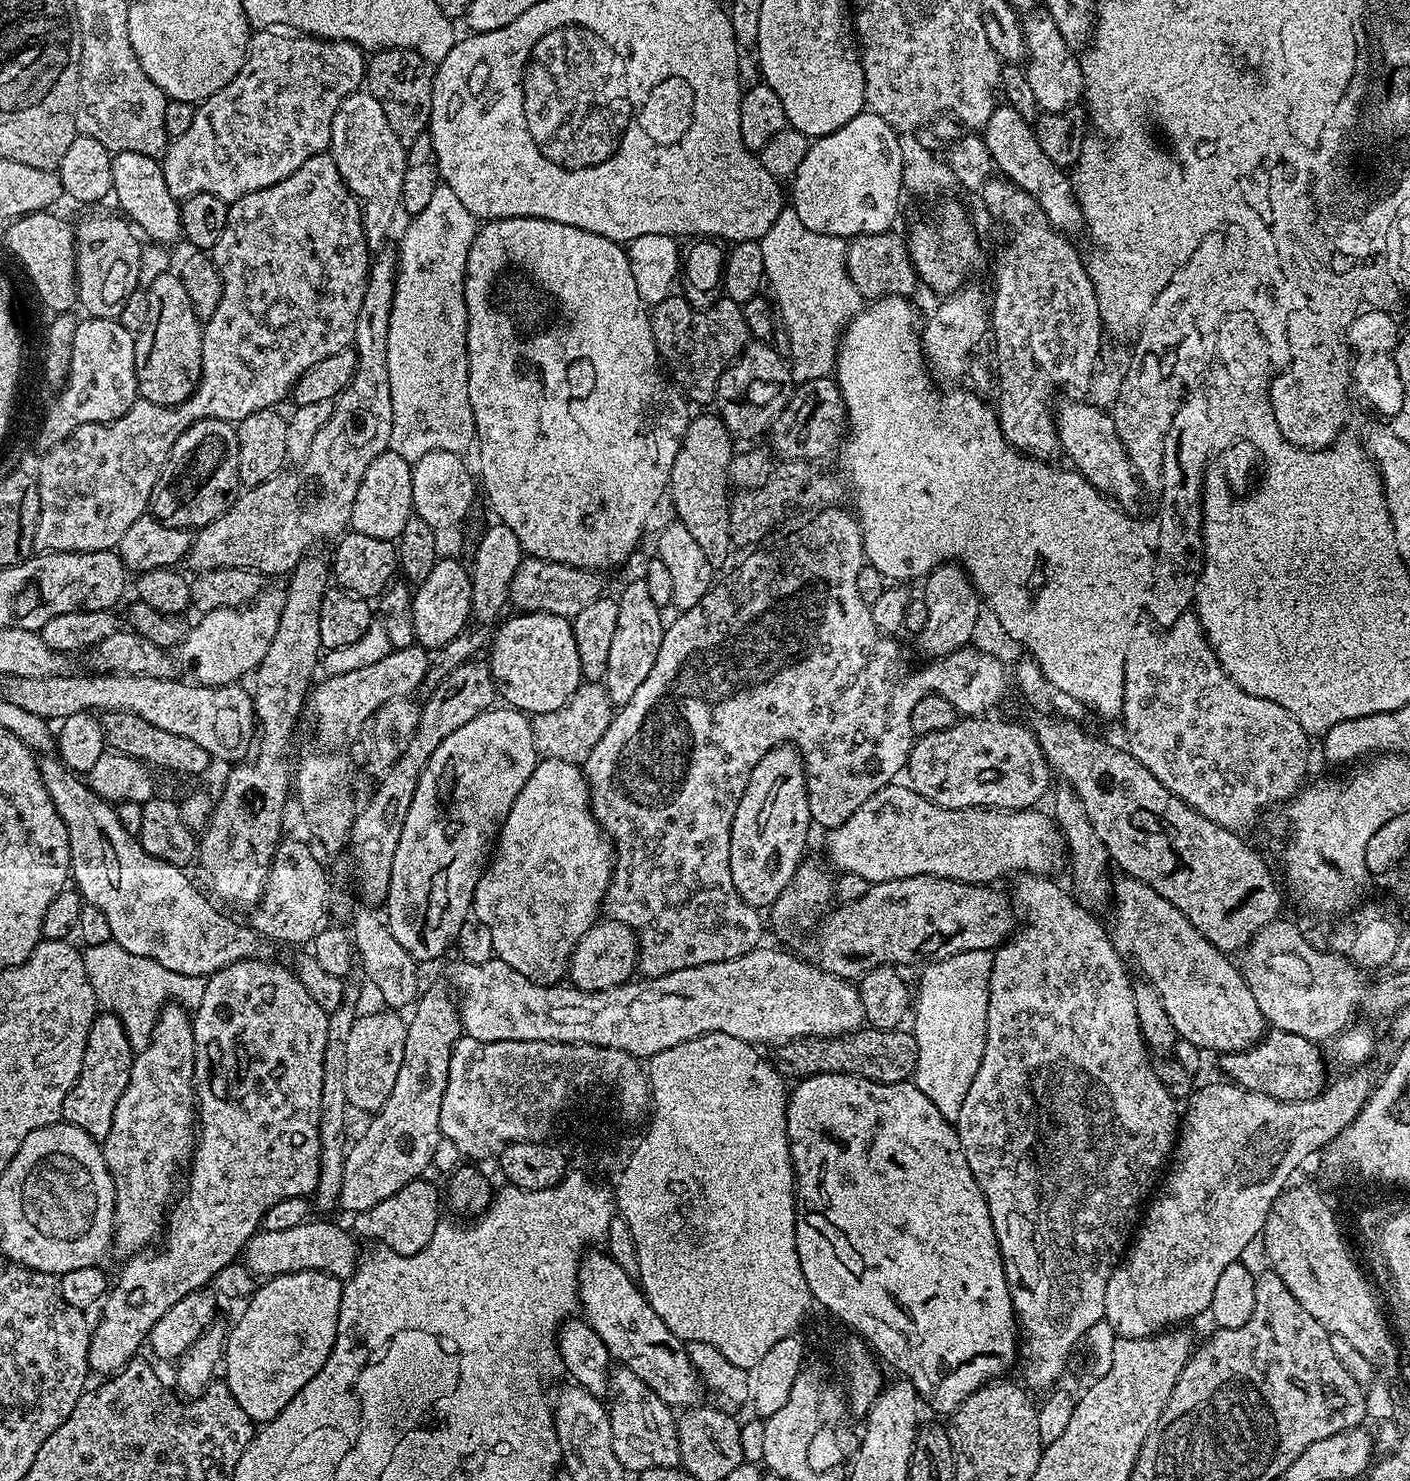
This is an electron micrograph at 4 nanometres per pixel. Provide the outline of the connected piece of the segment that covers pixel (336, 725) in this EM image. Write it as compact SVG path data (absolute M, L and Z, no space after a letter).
M419 646L397 648L386 658L370 666L337 671L337 676L328 676L309 691L306 712L316 723L316 736L328 750L344 750L347 744L355 745L360 731L368 719L386 702L408 698L412 691L423 685L428 673L429 653Z

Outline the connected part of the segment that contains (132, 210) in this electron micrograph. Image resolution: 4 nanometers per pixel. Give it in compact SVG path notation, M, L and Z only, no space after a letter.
M137 152L115 153L112 156L111 195L116 196L120 203L119 211L150 239L157 240L160 244L168 244L167 246L175 245L181 239L180 206L177 197L172 196L166 186L164 169L157 157Z

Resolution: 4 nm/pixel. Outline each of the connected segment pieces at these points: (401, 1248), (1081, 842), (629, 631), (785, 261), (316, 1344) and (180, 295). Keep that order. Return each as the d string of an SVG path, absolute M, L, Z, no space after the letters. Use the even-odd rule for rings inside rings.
M417 1178L409 1180L406 1186L400 1188L390 1198L383 1199L382 1202L371 1207L370 1210L357 1212L353 1215L351 1231L361 1239L372 1238L383 1247L394 1250L395 1253L403 1256L413 1256L420 1253L426 1243L426 1237L431 1235L432 1222L429 1222L430 1216L438 1212L438 1198L441 1199L437 1188L426 1178ZM402 1216L420 1216L421 1220L416 1218L409 1226L411 1238L404 1236L402 1230Z
M1061 785L1060 789L1053 791L1054 804L1050 807L1053 820L1059 825L1064 834L1065 845L1070 855L1070 868L1074 870L1074 895L1079 905L1087 912L1100 914L1100 911L1111 905L1114 896L1114 880L1110 878L1112 863L1109 851L1095 833L1093 823L1086 814L1085 807L1075 791L1067 785Z
M642 578L632 580L616 600L618 606L618 630L614 630L614 643L610 646L610 666L603 678L603 685L608 690L608 697L613 705L628 704L638 686L650 678L650 670L654 670L654 662L658 658L658 650L662 646L662 638L666 627L662 610L654 606L654 598L650 598L650 589Z
M785 210L778 214L774 226L766 230L759 243L762 258L765 259L765 277L769 285L772 283L771 295L774 297L782 328L788 331L788 348L792 351L790 371L793 377L800 382L817 380L823 376L831 377L836 366L838 337L850 317L862 304L861 294L846 270L848 240L843 236L818 234L803 224L796 212Z
M302 1270L294 1274L282 1274L281 1276L274 1276L263 1281L264 1284L260 1289L258 1287L248 1296L244 1305L244 1313L240 1316L240 1321L237 1322L226 1336L226 1347L222 1357L222 1370L226 1372L224 1383L230 1390L232 1397L246 1411L246 1414L253 1423L265 1424L271 1421L280 1413L286 1405L288 1405L293 1397L300 1392L302 1386L310 1382L314 1378L318 1370L321 1369L330 1358L332 1353L332 1346L334 1343L334 1292L332 1296L332 1284L334 1284L334 1277L329 1272L315 1272L314 1270Z
M171 270L160 272L152 280L152 285L147 285L148 301L150 302L150 314L148 321L143 330L136 336L136 391L139 399L149 400L155 404L161 404L167 408L172 408L175 404L181 404L183 400L189 400L192 396L192 391L198 386L200 375L202 374L202 338L204 337L204 330L202 321L194 314L194 306L190 306L190 297L186 295L186 286L182 286L182 282L176 276L176 273Z

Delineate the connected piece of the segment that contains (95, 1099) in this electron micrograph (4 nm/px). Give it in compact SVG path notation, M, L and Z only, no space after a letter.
M115 1014L107 1015L97 1015L92 1021L80 1073L66 1094L62 1109L63 1123L78 1126L78 1130L93 1138L103 1138L110 1134L114 1106L118 1106L118 1098L122 1098L122 1090L126 1090L134 1059L134 1049L128 1041L128 1032L124 1029L123 1022Z

